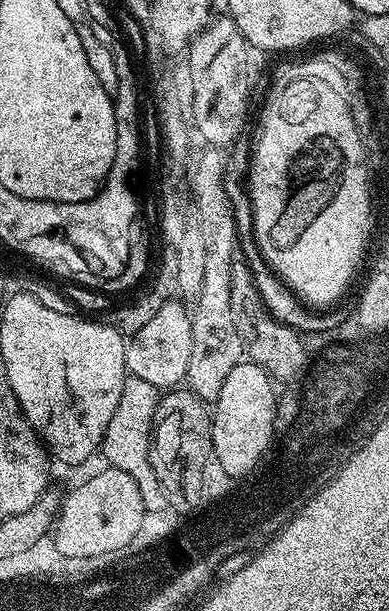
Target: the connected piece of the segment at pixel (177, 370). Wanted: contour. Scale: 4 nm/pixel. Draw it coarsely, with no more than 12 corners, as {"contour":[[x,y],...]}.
{"contour":[[166,301],[127,342],[127,372],[161,391],[186,378],[191,313]]}

